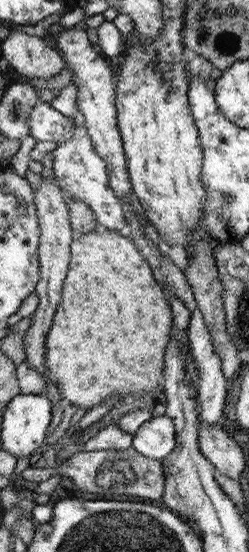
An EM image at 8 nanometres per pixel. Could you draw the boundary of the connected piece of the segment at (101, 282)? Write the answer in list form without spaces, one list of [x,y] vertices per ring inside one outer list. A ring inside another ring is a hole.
[[[109,229],[104,233],[82,233],[76,235],[73,243],[73,258],[72,258],[72,271],[70,277],[66,281],[66,289],[64,289],[64,303],[60,305],[60,311],[56,315],[56,323],[54,329],[50,333],[47,343],[48,353],[46,367],[49,369],[49,379],[59,383],[63,396],[70,400],[71,403],[78,407],[78,409],[90,410],[93,407],[99,406],[107,399],[115,397],[115,395],[134,395],[134,393],[148,393],[148,391],[155,391],[158,387],[158,377],[163,374],[166,369],[166,351],[168,342],[171,341],[174,326],[173,315],[170,303],[166,296],[166,291],[162,289],[163,286],[158,285],[154,281],[154,271],[151,265],[144,261],[145,256],[142,257],[136,249],[136,243],[129,237],[127,233]]]

